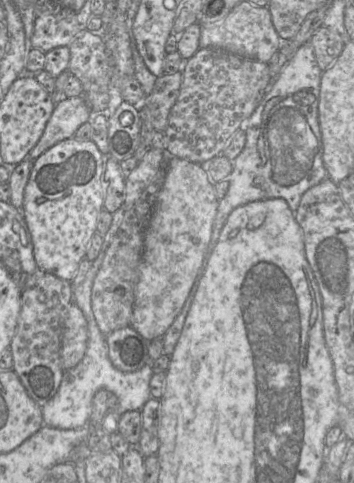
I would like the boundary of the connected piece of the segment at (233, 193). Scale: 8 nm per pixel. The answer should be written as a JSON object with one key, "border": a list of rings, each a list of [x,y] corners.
{"border":[[[310,41],[306,42],[296,50],[277,78],[273,80],[255,111],[243,122],[240,129],[246,132],[246,143],[241,153],[233,160],[233,170],[228,177],[229,189],[218,203],[211,240],[201,266],[204,270],[218,242],[221,230],[235,208],[253,201],[282,198],[295,213],[303,194],[328,177],[322,158],[323,146],[318,119],[322,74],[323,71],[317,64],[313,46]]]}

